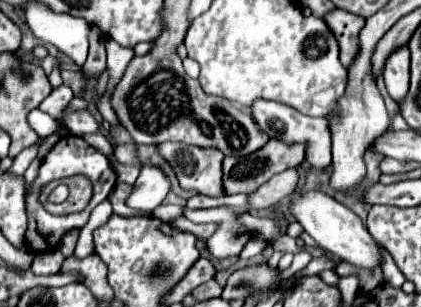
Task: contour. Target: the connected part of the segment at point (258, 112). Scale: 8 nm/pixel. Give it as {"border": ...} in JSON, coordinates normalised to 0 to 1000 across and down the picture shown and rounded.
{"border":[[[603,326],[599,352],[599,384],[613,397],[613,410],[641,436],[641,450],[665,450],[679,469],[698,469],[698,463],[732,463],[732,489],[727,489],[727,521],[746,541],[746,547],[779,547],[789,534],[789,508],[784,508],[784,430],[779,430],[779,404],[774,384],[741,384],[741,378],[722,378],[708,358],[689,352],[684,339],[670,332],[646,332],[646,326]]]}

